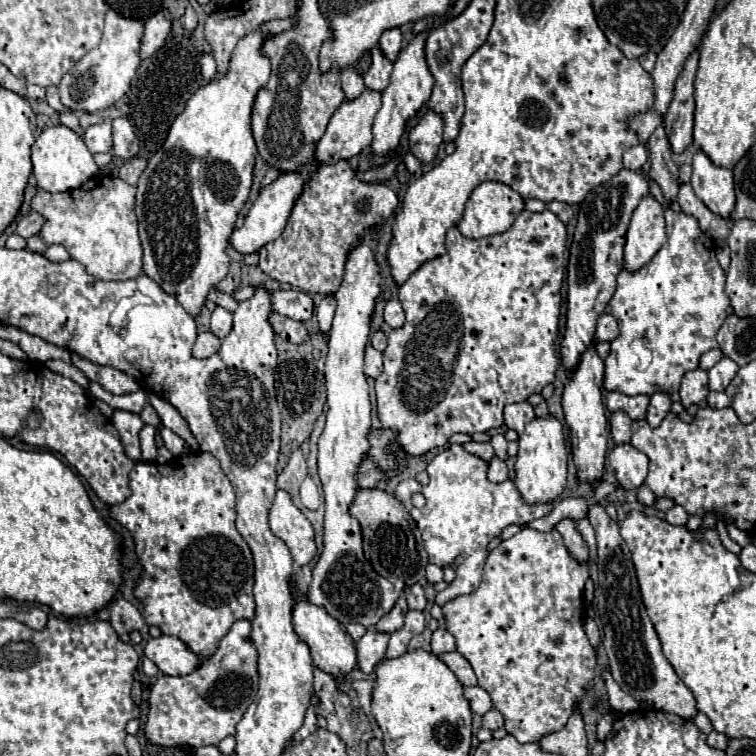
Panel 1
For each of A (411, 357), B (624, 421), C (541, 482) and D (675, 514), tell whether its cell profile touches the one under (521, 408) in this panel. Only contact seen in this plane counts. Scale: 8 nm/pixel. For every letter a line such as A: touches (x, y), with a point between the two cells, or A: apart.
A: touches (506, 405)
B: apart
C: touches (525, 425)
D: apart

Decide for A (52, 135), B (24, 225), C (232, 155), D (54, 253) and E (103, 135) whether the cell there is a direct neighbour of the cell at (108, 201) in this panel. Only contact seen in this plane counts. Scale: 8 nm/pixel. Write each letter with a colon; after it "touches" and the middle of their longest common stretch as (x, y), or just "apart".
A: touches (66, 191)
B: touches (42, 218)
C: touches (138, 229)
D: touches (63, 247)
E: apart

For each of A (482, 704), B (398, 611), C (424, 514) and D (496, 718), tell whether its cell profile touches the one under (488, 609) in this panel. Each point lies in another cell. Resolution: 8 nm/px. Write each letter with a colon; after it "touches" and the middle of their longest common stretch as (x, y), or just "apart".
A: touches (487, 693)
B: apart
C: touches (474, 589)
D: touches (501, 715)

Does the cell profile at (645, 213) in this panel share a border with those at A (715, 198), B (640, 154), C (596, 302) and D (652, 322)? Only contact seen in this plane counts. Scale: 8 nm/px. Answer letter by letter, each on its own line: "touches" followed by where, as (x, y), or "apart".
A: apart
B: apart
C: touches (627, 229)
D: touches (657, 250)

